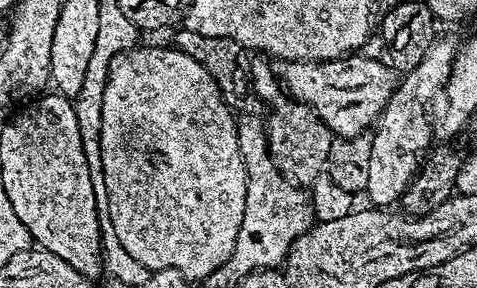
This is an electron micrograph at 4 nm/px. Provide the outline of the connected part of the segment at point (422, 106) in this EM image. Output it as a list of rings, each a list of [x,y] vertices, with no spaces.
[[[435,40],[428,55],[424,55],[424,59],[420,59],[416,68],[397,82],[390,102],[382,108],[382,116],[376,122],[378,131],[372,135],[372,163],[364,190],[365,196],[370,196],[371,206],[390,207],[401,202],[403,191],[410,186],[414,174],[420,168],[420,158],[431,146],[431,118],[428,116],[428,106],[434,97],[445,89],[456,52],[455,43],[442,40]]]

